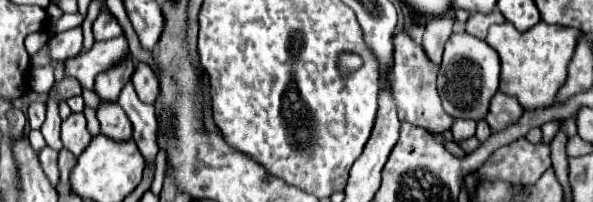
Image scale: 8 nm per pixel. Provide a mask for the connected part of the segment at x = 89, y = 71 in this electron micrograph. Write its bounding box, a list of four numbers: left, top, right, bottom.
[66,34,130,90]

